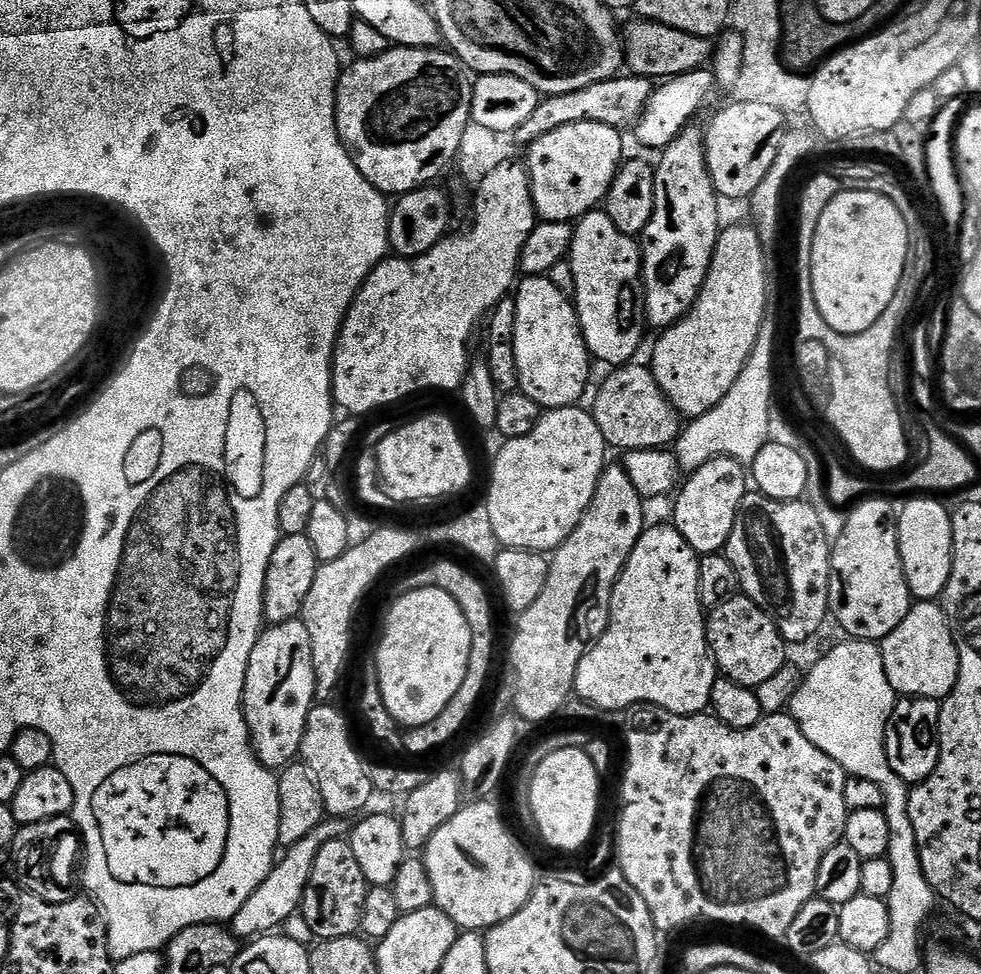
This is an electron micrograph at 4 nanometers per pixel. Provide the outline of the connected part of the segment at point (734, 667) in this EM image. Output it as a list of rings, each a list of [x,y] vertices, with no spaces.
[[[731,596],[729,600],[723,600],[717,608],[711,609],[706,616],[706,627],[708,649],[712,651],[712,658],[716,661],[721,677],[755,690],[784,668],[786,641],[783,634],[776,629],[772,618],[747,596]]]

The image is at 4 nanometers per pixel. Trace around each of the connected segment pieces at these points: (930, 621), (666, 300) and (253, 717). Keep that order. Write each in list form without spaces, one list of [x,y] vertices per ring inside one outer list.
[[[916,602],[902,618],[898,630],[880,644],[882,662],[890,686],[901,697],[921,696],[943,701],[958,682],[960,659],[943,607],[936,602]]]
[[[693,122],[684,128],[659,153],[660,161],[654,167],[654,210],[652,221],[642,234],[642,303],[649,325],[656,330],[663,330],[677,324],[688,313],[698,298],[700,288],[704,285],[706,274],[710,270],[712,255],[716,249],[716,240],[722,231],[720,224],[720,204],[714,182],[708,173],[708,163],[704,153],[703,127]]]
[[[303,620],[273,624],[261,631],[250,654],[244,683],[244,717],[256,756],[273,770],[283,770],[300,755],[306,718],[317,703],[310,634]]]

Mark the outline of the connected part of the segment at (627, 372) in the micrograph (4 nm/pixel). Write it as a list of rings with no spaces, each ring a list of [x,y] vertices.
[[[629,362],[611,369],[612,372],[600,384],[596,401],[590,405],[594,422],[602,430],[602,438],[609,449],[620,448],[621,453],[630,450],[667,449],[675,445],[682,431],[682,417],[676,407],[662,394],[651,367],[644,368],[637,362]]]

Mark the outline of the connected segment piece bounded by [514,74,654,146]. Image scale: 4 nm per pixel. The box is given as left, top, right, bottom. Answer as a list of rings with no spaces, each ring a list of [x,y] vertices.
[[[621,74],[606,82],[594,82],[594,86],[586,86],[582,90],[570,90],[570,94],[558,94],[541,99],[538,110],[518,126],[514,140],[521,146],[527,146],[542,138],[542,134],[550,134],[550,130],[558,130],[558,126],[570,126],[570,122],[602,122],[602,126],[610,126],[621,130],[635,129],[649,98],[654,91],[651,79],[633,74]]]

